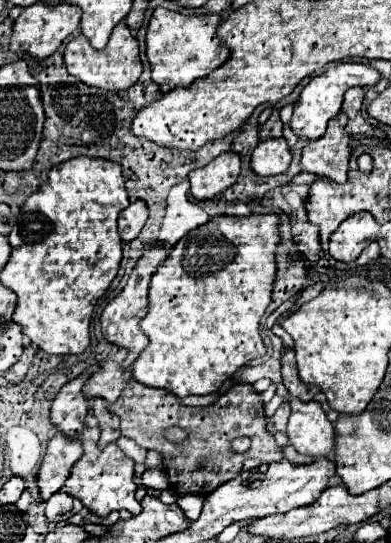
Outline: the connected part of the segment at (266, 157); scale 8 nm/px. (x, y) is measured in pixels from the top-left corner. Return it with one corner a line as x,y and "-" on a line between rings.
285,138
261,140
251,156
251,168
259,176
283,174
289,168
289,162
291,162
291,150

